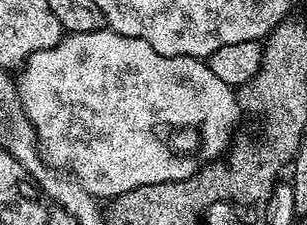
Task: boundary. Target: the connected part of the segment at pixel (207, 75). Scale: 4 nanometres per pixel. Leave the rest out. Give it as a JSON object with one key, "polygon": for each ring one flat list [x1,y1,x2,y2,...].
{"polygon":[[108,27,88,31,87,33,66,33,56,47,36,51,22,64,16,77,19,99,23,109,35,128,38,136,38,147,48,166,62,169,76,180,82,182,84,190,97,199,113,199,132,191,136,187,155,185,165,181,183,181,192,176,203,165,221,158,231,144,230,136,238,125,238,120,244,116,244,110,239,102,235,86,223,83,206,65,205,60,196,57,169,57,160,55,151,45,144,43,144,39,122,37,112,32]]}

